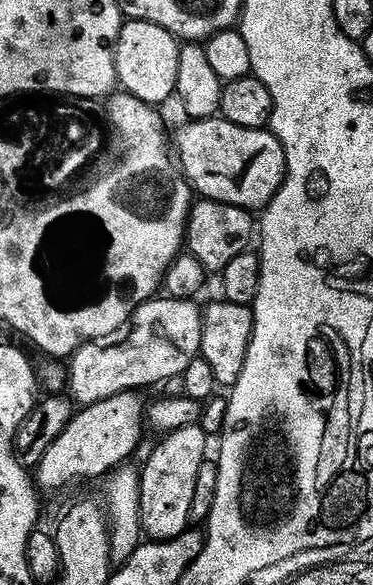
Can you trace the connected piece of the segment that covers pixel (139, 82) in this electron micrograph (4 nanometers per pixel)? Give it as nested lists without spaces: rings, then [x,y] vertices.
[[[138,18],[122,21],[117,43],[113,45],[115,72],[120,89],[150,104],[162,104],[161,102],[167,101],[169,97],[172,99],[176,88],[176,72],[179,69],[179,54],[178,39],[174,38],[171,32],[167,32],[167,28],[159,28],[159,24],[151,24],[148,20]]]

